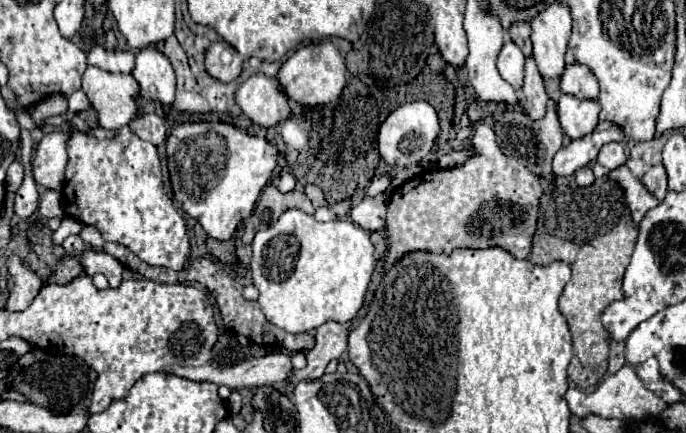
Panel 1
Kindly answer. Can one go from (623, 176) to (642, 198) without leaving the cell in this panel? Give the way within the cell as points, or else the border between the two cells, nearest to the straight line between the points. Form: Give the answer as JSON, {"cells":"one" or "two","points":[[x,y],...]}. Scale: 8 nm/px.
{"cells":"one","points":[[635,193],[637,204]]}

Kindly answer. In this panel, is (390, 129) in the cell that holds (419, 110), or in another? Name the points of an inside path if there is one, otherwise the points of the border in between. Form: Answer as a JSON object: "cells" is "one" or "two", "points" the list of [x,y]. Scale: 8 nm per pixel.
{"cells":"one","points":[[406,127]]}

